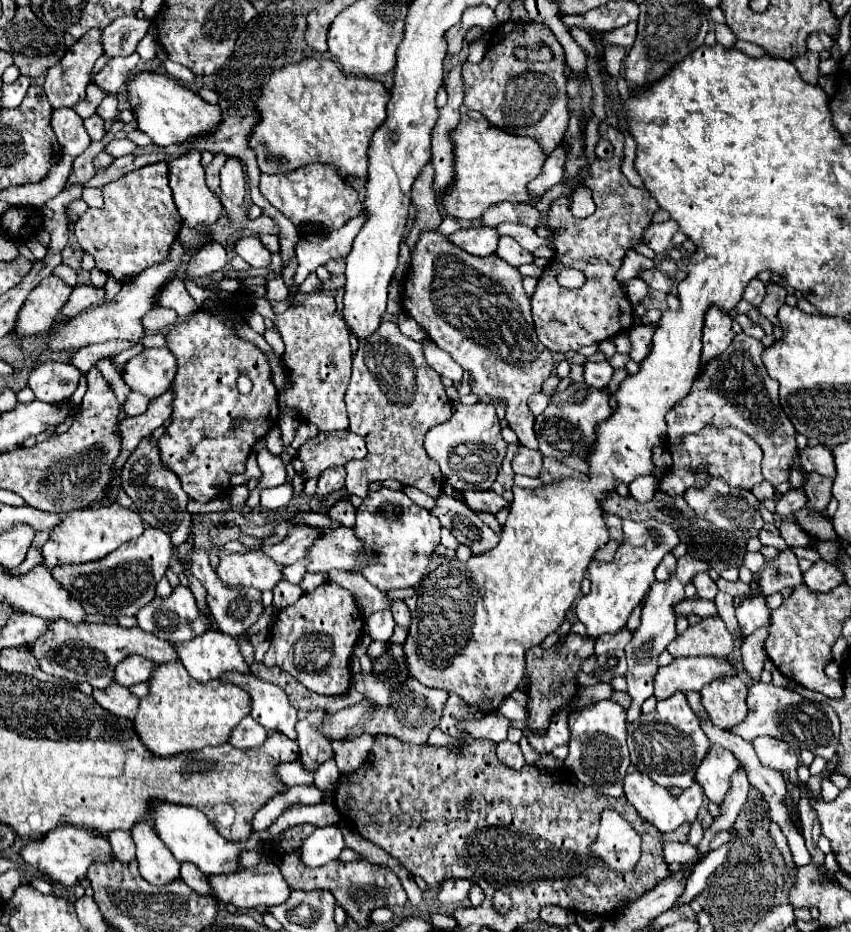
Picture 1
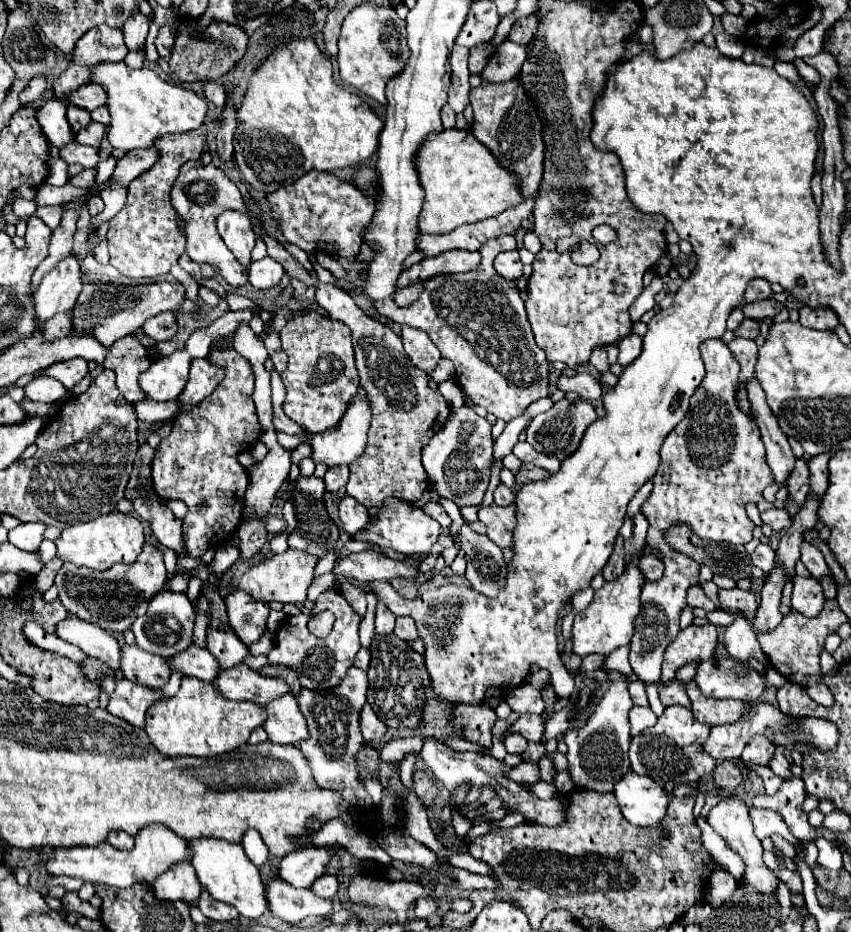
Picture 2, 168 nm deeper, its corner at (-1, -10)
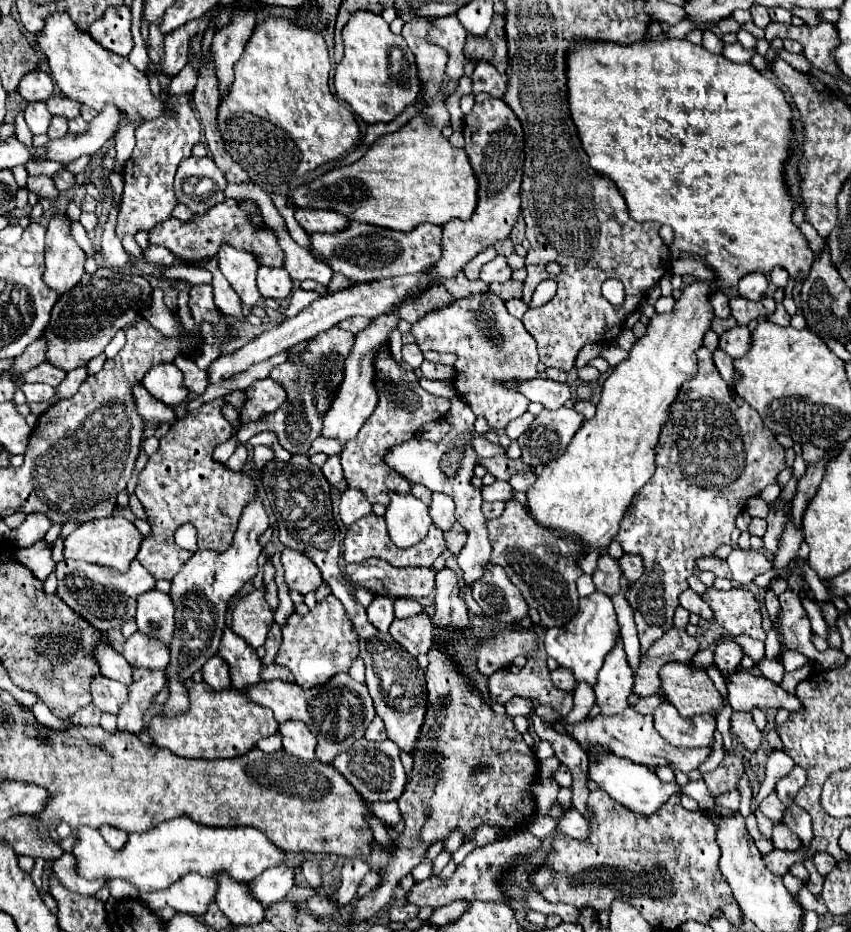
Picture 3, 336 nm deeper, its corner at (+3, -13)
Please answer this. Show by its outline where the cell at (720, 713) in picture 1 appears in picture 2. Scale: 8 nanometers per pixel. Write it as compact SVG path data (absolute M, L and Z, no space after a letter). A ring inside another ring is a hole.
M687 683L685 689L687 689L687 695L693 703L695 719L707 727L735 723L745 711L745 703L741 703L737 699L703 697L701 691L697 689L697 685L693 685L693 683Z

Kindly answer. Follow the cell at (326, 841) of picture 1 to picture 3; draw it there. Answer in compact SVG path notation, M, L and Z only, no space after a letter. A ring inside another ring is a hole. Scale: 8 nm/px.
M277 866L277 868L269 868L263 874L259 874L257 878L253 878L253 882L249 882L249 890L251 896L263 906L271 906L279 900L283 900L287 896L287 892L291 890L295 882L295 872L287 866Z

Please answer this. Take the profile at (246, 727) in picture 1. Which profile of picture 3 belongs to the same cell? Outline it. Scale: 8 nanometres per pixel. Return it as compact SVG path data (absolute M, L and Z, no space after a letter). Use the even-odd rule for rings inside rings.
M275 732L273 736L259 740L259 742L257 742L257 748L259 748L261 752L265 752L265 754L273 754L273 752L283 750L283 744L281 744L281 734L279 734L279 732Z

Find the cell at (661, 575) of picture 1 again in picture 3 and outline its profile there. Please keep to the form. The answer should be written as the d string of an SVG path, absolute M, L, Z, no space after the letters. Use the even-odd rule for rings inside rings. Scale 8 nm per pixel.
M623 554L619 558L619 568L621 568L621 574L629 580L629 582L635 582L641 578L643 574L643 560L641 556L631 556L631 554Z

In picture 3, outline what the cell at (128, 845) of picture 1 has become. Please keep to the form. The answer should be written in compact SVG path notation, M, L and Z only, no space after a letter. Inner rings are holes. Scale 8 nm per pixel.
M101 826L99 832L101 832L101 836L105 838L105 842L107 842L113 850L123 848L125 842L127 842L127 832L117 830L117 828L113 828L113 826Z

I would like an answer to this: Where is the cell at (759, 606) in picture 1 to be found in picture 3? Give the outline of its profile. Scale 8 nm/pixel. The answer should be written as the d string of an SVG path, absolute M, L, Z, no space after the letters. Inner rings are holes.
M723 640L723 642L717 646L717 650L715 650L715 660L713 660L713 664L717 666L717 670L719 670L721 674L731 674L733 670L739 668L741 658L743 658L741 648L739 648L735 642L731 642L731 640Z

